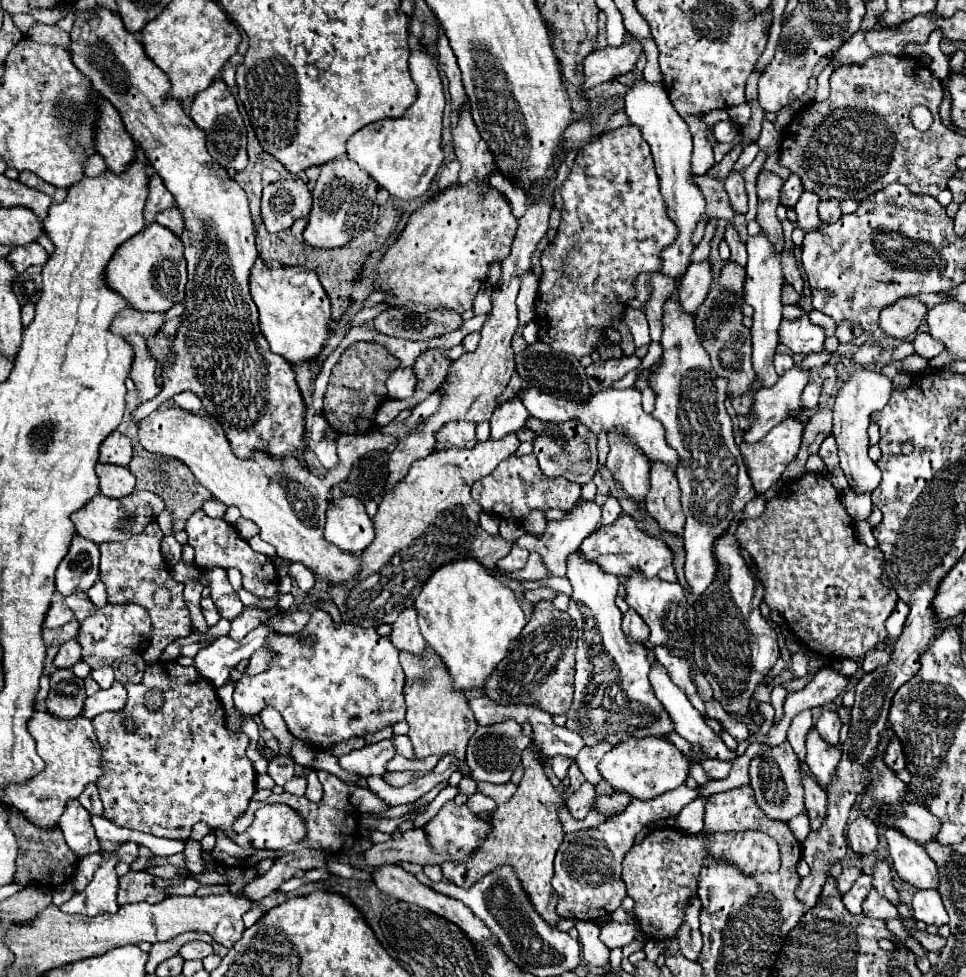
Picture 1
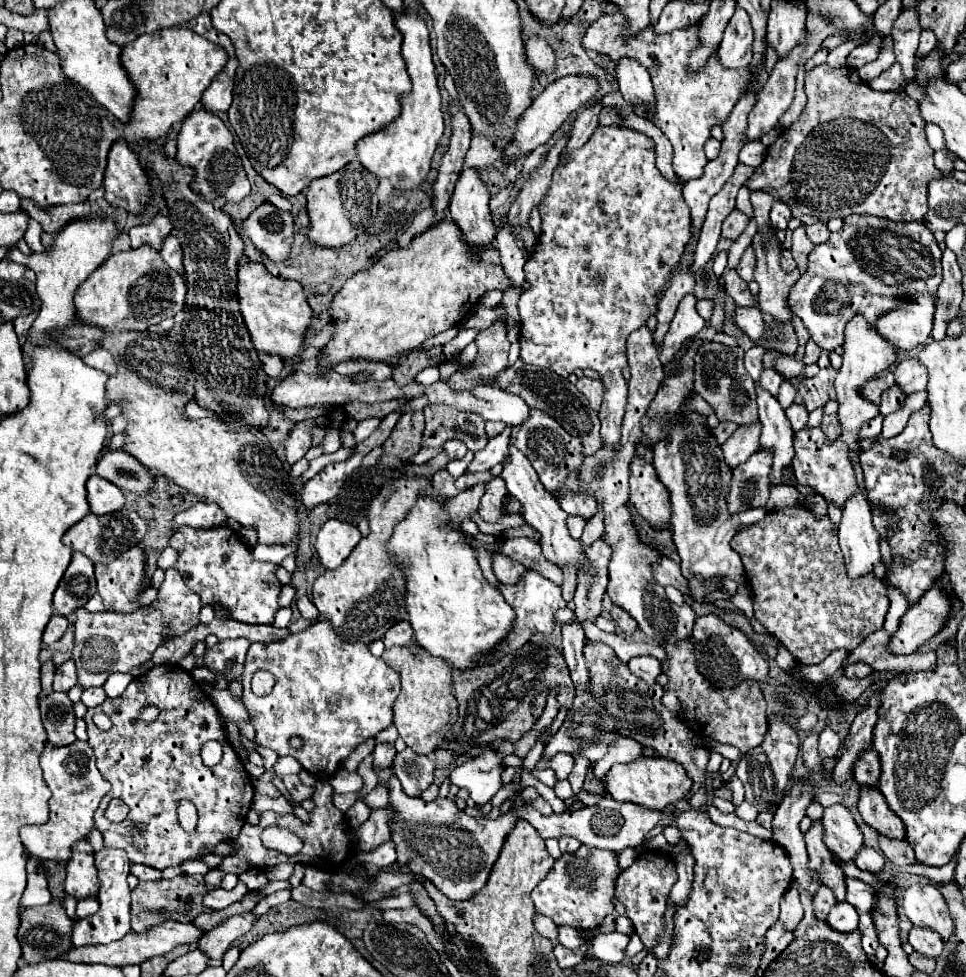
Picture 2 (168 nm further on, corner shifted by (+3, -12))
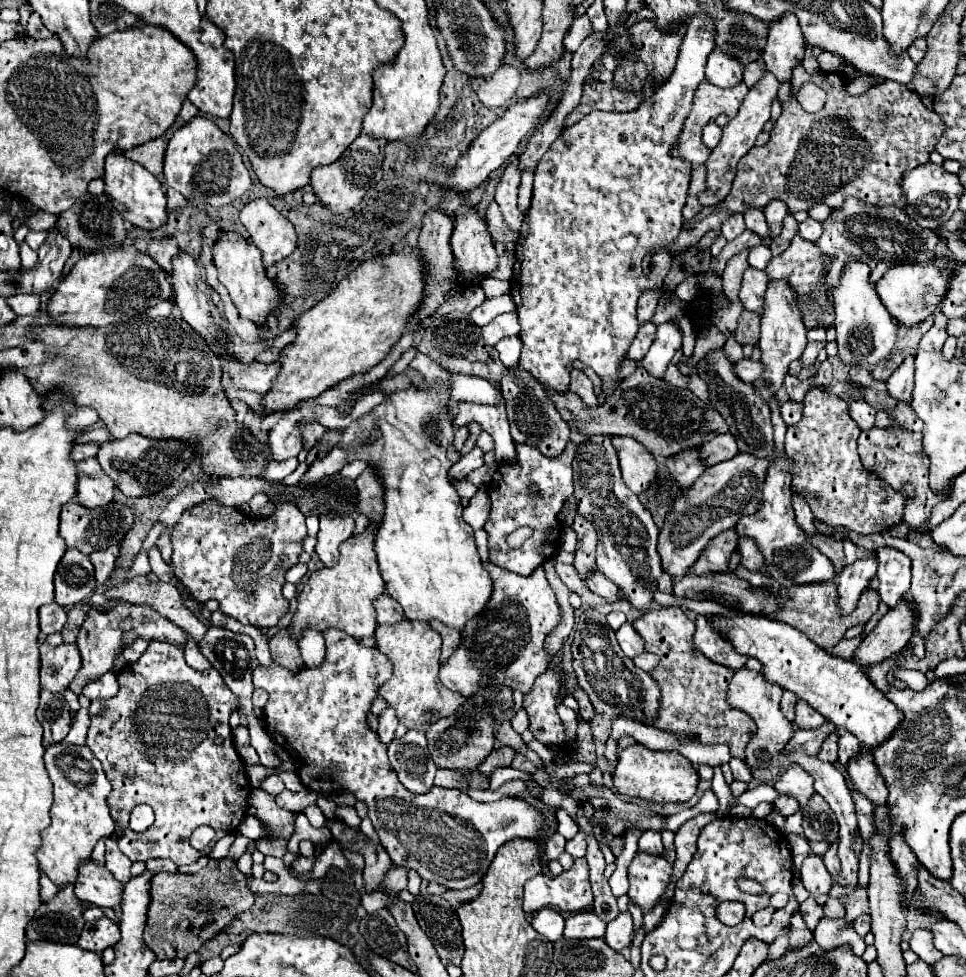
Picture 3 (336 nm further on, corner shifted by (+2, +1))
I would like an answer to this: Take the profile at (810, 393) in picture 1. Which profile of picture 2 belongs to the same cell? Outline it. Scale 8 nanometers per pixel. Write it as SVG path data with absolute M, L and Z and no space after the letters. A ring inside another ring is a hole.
M797 403L787 409L787 419L791 421L791 427L795 431L799 431L799 429L803 429L807 425L807 415L809 415L807 409L803 405L797 405Z

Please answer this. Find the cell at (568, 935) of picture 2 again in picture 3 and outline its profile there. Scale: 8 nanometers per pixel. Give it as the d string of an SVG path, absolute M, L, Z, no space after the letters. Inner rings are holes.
M544 908L544 910L538 910L534 920L532 920L532 926L536 928L536 932L540 932L542 936L546 936L548 940L558 940L564 932L564 916L556 910L550 910L550 908Z

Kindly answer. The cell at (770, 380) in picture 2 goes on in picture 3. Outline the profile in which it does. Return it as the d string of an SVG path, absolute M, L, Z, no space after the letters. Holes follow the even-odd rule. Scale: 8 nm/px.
M738 360L734 364L734 372L744 382L752 382L752 380L758 380L758 376L762 376L764 364L762 362L756 362L756 360Z

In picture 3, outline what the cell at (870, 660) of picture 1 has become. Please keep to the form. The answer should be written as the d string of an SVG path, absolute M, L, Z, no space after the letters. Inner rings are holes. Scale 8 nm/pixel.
M856 636L852 640L840 640L838 646L834 646L832 654L838 656L838 658L844 658L844 660L852 660L854 658L854 652L860 646L860 642L862 642L862 636Z

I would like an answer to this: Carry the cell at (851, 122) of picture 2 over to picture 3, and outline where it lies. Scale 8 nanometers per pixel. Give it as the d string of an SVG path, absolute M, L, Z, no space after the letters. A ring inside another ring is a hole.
M798 64L792 72L794 90L798 90L804 82L814 82L826 90L828 98L824 108L820 112L810 114L794 98L790 102L784 102L782 116L776 120L774 128L770 130L770 142L764 144L762 148L752 148L740 160L738 174L734 178L732 190L726 196L726 200L722 200L722 204L716 204L714 208L702 208L702 212L694 218L692 224L684 224L676 244L672 246L672 252L680 254L686 248L694 246L708 230L720 230L720 224L730 214L746 212L748 208L754 206L764 208L770 200L776 198L786 202L792 214L800 210L810 210L820 202L828 204L830 208L840 208L846 196L854 196L874 206L892 204L898 208L906 208L906 196L902 196L902 174L928 162L930 152L934 150L944 130L942 118L932 108L928 108L918 94L910 92L910 88L894 80L884 80L860 96L850 96L846 90L848 80L844 76L836 72L824 72L824 70L810 74L802 64Z

